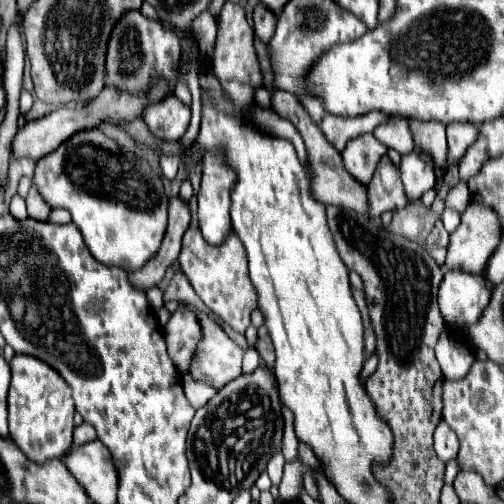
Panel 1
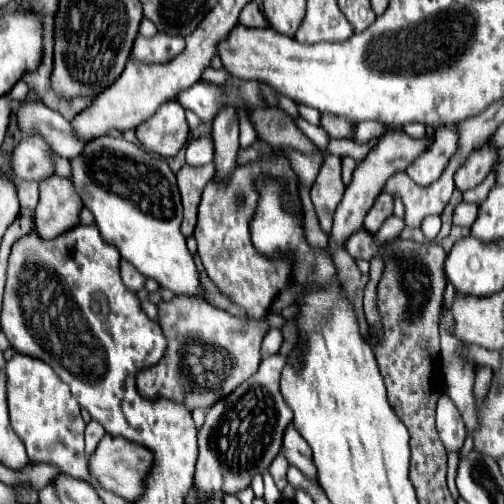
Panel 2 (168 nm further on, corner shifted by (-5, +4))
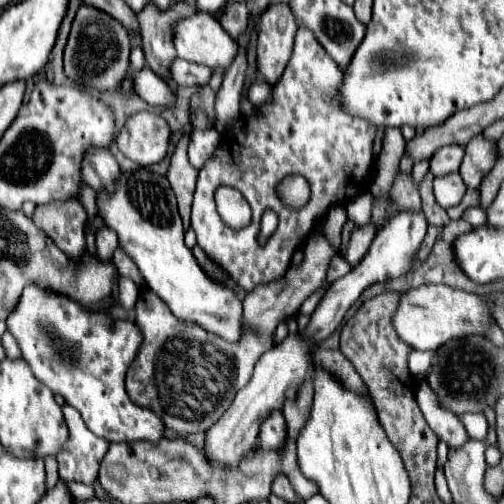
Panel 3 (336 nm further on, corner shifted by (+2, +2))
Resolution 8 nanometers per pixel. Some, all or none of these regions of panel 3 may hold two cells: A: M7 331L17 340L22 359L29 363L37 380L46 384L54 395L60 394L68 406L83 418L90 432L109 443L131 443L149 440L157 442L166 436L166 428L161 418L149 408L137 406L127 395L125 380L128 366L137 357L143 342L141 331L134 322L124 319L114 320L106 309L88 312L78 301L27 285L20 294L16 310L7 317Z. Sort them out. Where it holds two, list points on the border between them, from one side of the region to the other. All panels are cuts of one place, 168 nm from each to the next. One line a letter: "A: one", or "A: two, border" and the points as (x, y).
A: one

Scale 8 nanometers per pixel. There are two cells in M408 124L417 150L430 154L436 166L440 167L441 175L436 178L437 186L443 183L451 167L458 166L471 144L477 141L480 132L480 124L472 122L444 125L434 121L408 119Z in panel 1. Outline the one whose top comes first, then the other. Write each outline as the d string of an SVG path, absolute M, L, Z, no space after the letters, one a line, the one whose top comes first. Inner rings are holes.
M408 119L408 124L417 150L430 154L436 166L444 167L447 159L446 125L413 119Z
M454 122L446 125L447 159L445 159L444 167L440 167L441 175L436 178L437 186L443 183L451 167L458 166L471 144L477 141L479 132L480 124L472 122Z

